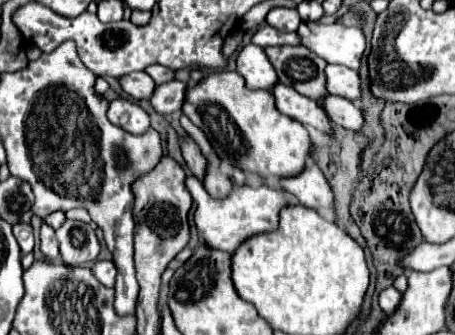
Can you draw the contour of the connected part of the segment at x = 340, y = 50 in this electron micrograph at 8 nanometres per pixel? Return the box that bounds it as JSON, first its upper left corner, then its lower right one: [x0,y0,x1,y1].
[298,22,366,70]

